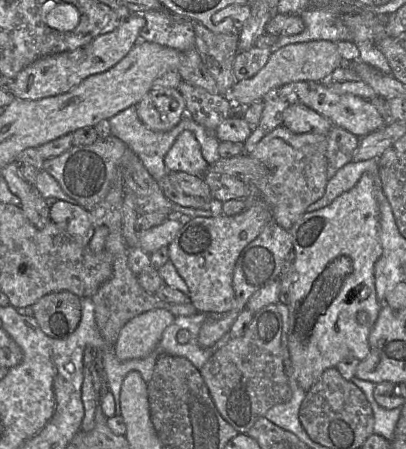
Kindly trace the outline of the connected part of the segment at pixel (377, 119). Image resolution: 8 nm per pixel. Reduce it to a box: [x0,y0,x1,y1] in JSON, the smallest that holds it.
[243,81,389,152]

